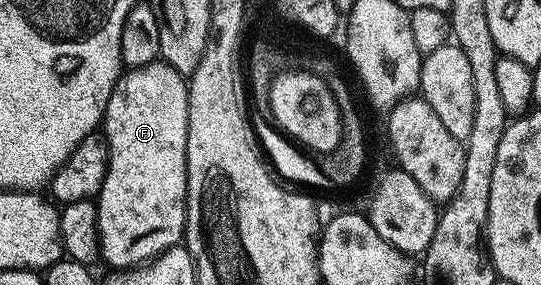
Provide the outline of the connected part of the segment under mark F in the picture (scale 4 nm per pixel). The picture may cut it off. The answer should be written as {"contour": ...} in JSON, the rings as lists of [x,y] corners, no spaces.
{"contour":[[[163,61],[125,70],[104,110],[102,130],[108,137],[108,172],[96,203],[100,251],[109,268],[127,269],[155,259],[160,252],[179,244],[184,238],[184,218],[188,208],[188,85],[185,76]]]}

